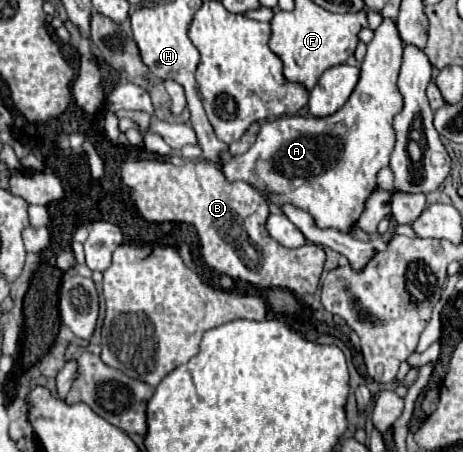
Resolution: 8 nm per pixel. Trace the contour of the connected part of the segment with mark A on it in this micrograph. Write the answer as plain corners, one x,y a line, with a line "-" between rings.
383,21
375,29
373,41
367,45
367,55
361,63
359,81
353,89
347,103
329,117
279,117
273,121
267,121
261,125
257,141
249,147
247,153
231,157
229,163
225,163
223,175
227,181
245,181
261,191
267,191
271,197
269,201
277,207
291,203
303,211
307,211
317,227
321,229
337,229
343,233
349,233
349,229
357,223
365,199
371,195
371,191
377,189
377,173
379,169
389,165
389,157
395,145
395,131
393,131
393,117
401,111
401,93
397,89
397,75
401,67
403,57
403,43
397,31
397,25
393,21

